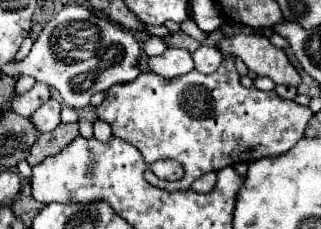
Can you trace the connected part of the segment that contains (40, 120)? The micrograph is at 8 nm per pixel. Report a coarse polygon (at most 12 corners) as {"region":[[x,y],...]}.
{"region":[[49,99],[31,121],[39,133],[53,131],[59,121],[61,103]]}

